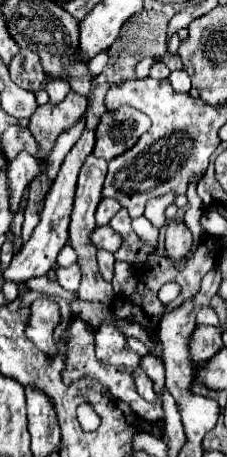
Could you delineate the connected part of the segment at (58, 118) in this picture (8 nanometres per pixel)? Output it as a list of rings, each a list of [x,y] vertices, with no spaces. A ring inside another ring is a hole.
[[[69,90],[69,94],[65,96],[65,100],[61,100],[59,104],[47,102],[45,106],[37,108],[37,112],[31,116],[29,128],[33,130],[37,142],[41,142],[41,150],[35,154],[37,158],[43,158],[41,170],[43,170],[47,152],[53,148],[55,138],[61,132],[65,132],[67,128],[71,128],[73,122],[83,116],[85,108],[87,108],[85,96]]]

